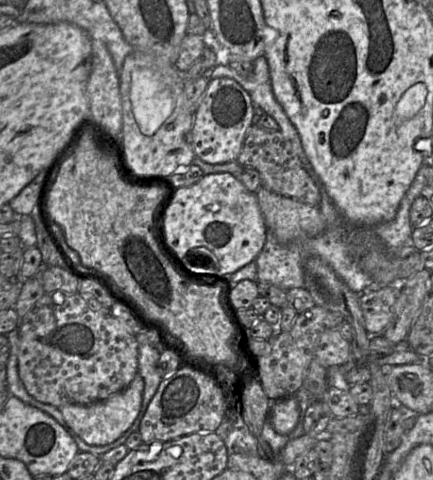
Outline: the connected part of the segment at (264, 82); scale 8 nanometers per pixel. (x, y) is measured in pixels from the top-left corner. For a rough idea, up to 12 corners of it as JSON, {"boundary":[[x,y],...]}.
{"boundary":[[265,56],[248,76],[217,64],[209,78],[230,78],[250,94],[254,106],[276,120],[304,168],[318,180],[296,126],[274,95]]}

